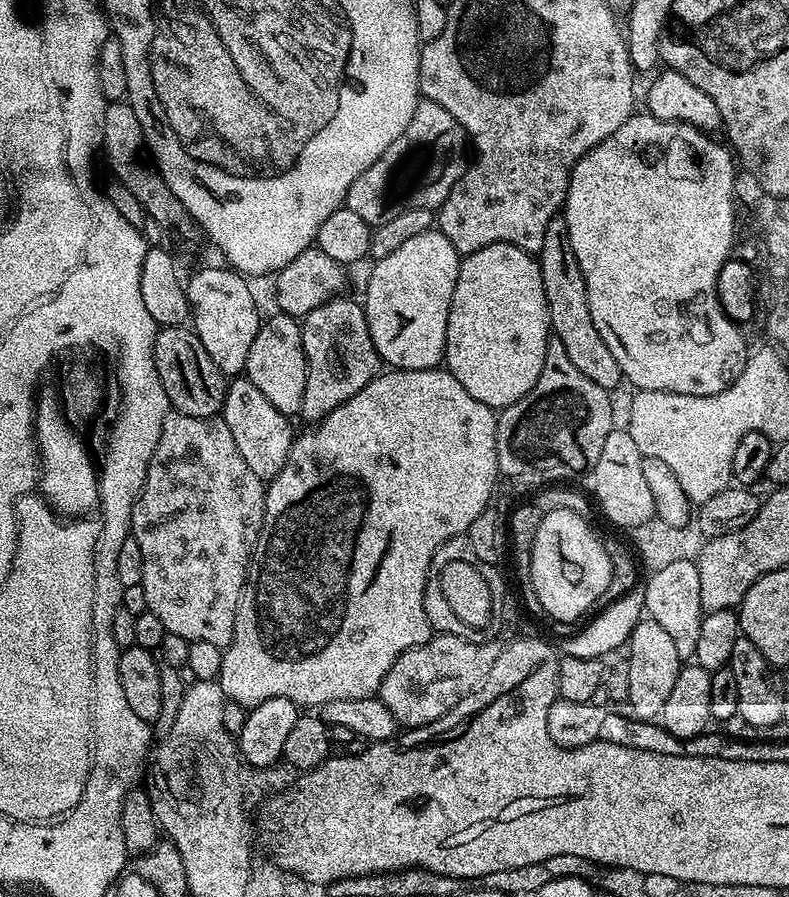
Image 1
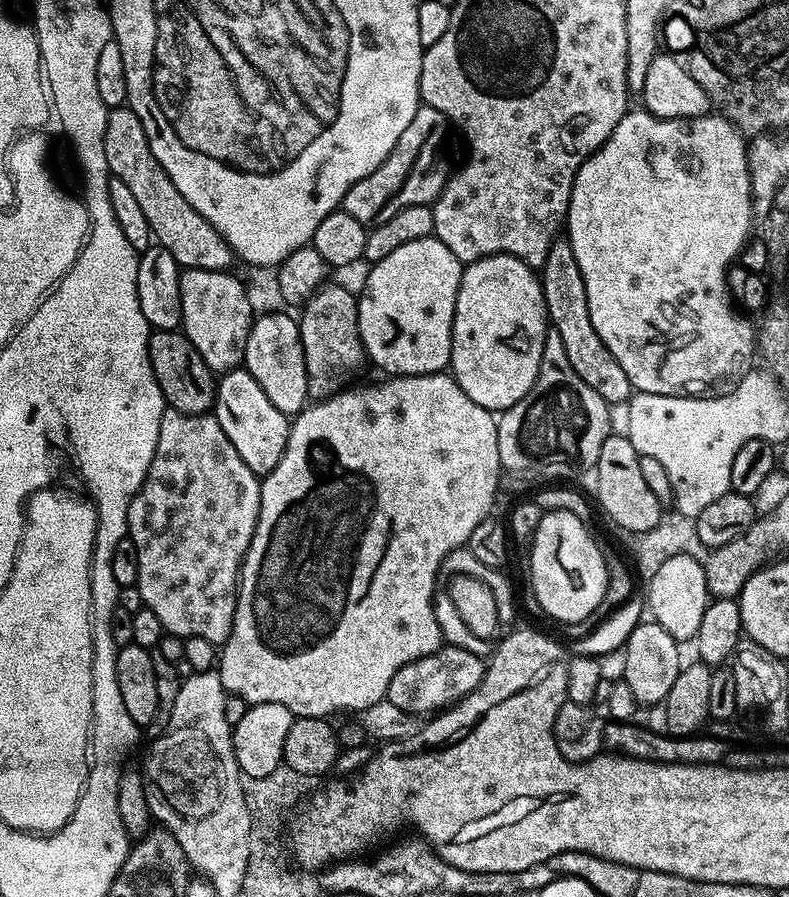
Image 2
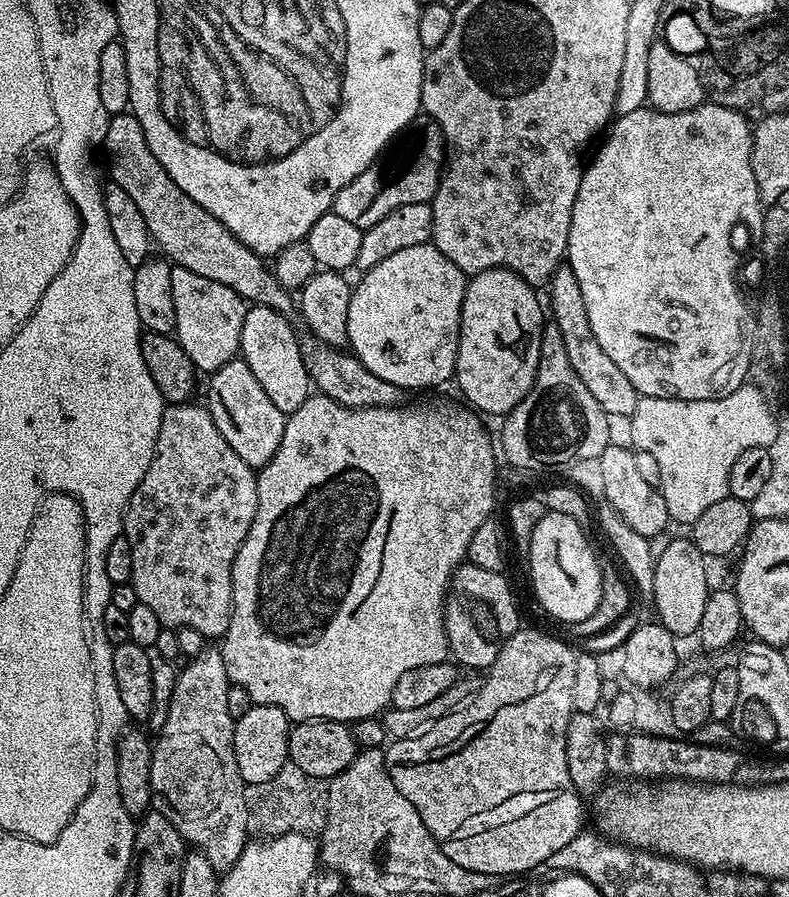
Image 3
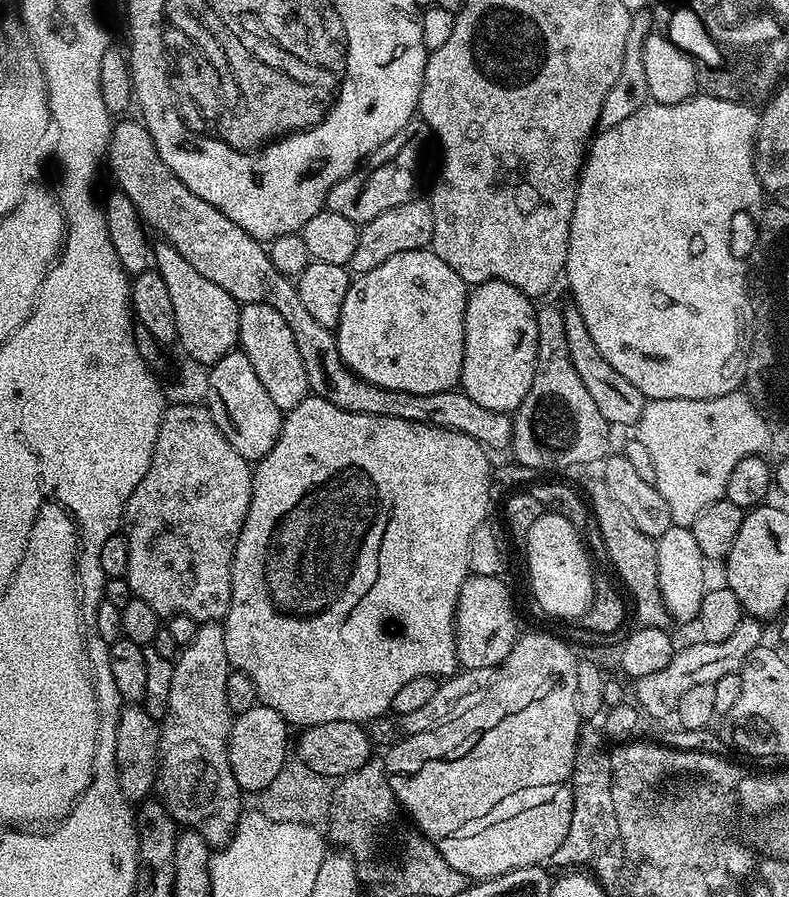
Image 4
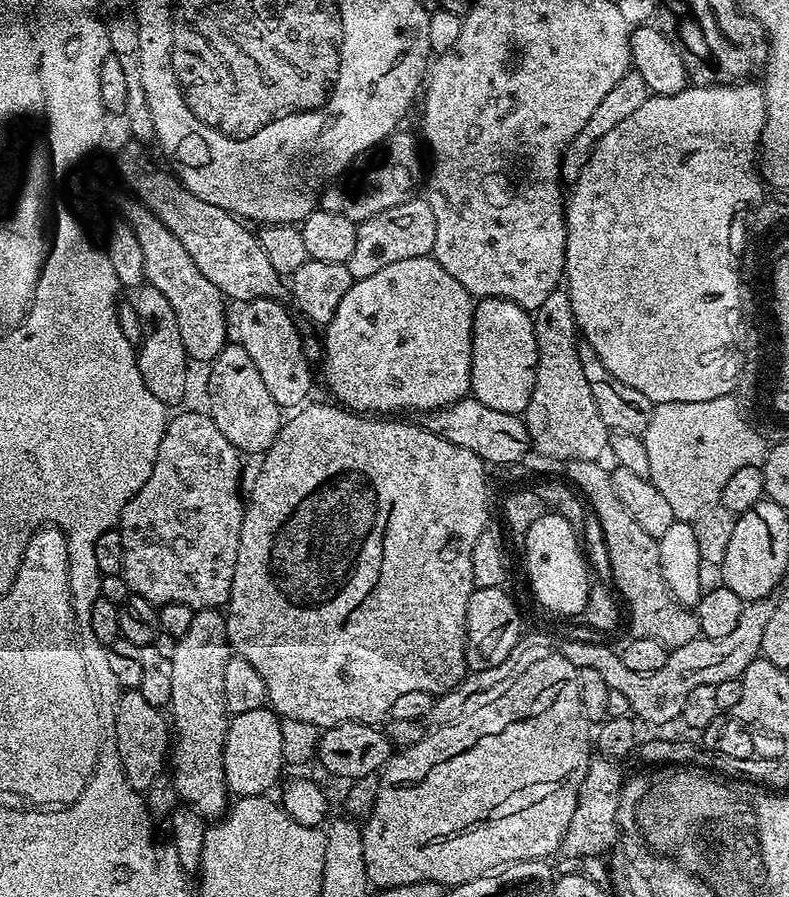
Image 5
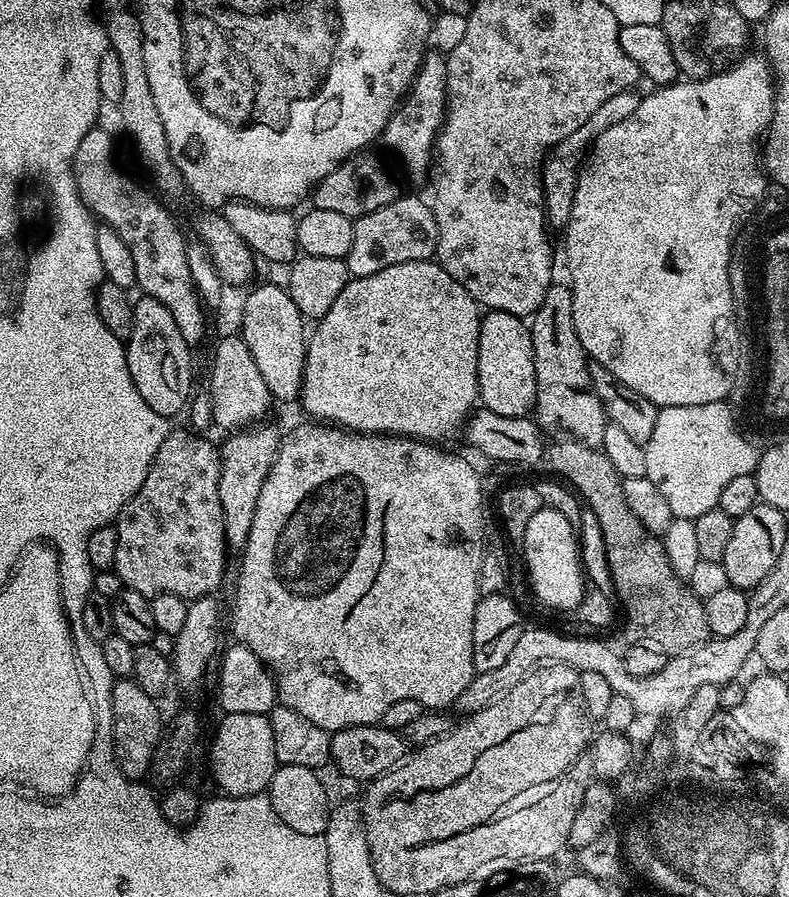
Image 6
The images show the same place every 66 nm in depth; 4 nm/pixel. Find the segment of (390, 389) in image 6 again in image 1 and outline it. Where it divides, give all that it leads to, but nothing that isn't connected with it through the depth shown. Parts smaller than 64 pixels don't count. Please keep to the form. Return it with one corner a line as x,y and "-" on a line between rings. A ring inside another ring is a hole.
438,230
417,234
398,250
393,250
387,258
375,261
364,288
362,303
364,317
374,342
374,350
389,369
426,370
441,367
446,346
446,326
450,318
450,302
456,285
456,275
460,269
461,253
454,250
450,238

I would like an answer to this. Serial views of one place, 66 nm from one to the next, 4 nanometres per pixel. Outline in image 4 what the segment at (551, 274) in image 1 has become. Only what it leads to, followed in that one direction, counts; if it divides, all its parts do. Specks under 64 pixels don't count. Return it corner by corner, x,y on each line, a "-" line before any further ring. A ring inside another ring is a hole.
575,306
564,308
564,321
566,322
566,346
570,346
570,362
574,362
574,370
578,370
578,378
586,386
590,398
594,398
594,406
598,406
598,414
606,418
610,426
616,424
628,424
635,426
642,418
642,410
646,403
646,398
638,390
638,386
630,386
627,378
622,378
606,358
598,351
598,346
594,346
594,338
590,338
590,330
586,330
586,322
582,314

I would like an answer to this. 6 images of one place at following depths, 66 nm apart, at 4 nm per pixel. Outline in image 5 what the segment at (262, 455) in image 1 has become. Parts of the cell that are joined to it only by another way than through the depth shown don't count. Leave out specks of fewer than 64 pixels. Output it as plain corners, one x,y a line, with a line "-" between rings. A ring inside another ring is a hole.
229,342
211,363
210,408
207,413
211,416
214,426
218,426
222,434
226,434
228,441
241,454
267,452
268,447
276,441
276,435
280,433
282,409
266,391
250,354
246,354
239,342

